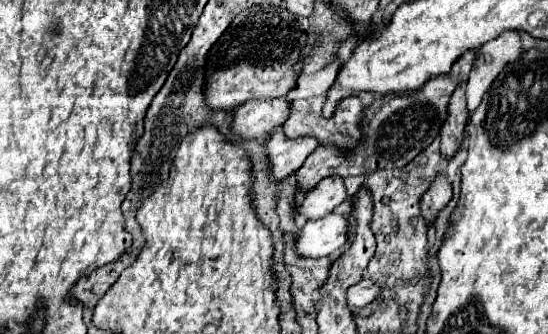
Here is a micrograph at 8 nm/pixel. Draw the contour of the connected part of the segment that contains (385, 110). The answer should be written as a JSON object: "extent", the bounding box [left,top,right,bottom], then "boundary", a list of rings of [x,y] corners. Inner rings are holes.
{"extent":[296,51,478,205],"boundary":[[[466,51],[454,65],[452,71],[448,75],[438,75],[436,79],[430,79],[420,91],[414,91],[412,95],[386,95],[374,101],[374,105],[368,107],[368,127],[364,129],[364,135],[368,135],[368,139],[364,139],[364,147],[356,147],[356,151],[352,151],[352,159],[344,159],[344,155],[340,155],[338,147],[332,145],[324,145],[318,147],[304,163],[304,167],[300,167],[300,171],[296,171],[296,179],[298,179],[298,193],[296,193],[296,205],[300,205],[306,197],[308,191],[312,191],[312,187],[316,187],[316,183],[322,177],[328,175],[364,175],[366,171],[374,171],[374,169],[396,169],[396,167],[404,167],[412,161],[410,157],[410,141],[416,141],[416,155],[422,153],[436,137],[440,137],[440,127],[448,117],[448,101],[452,97],[452,91],[460,85],[468,81],[468,75],[474,67],[474,61],[478,57],[478,51]]]}

